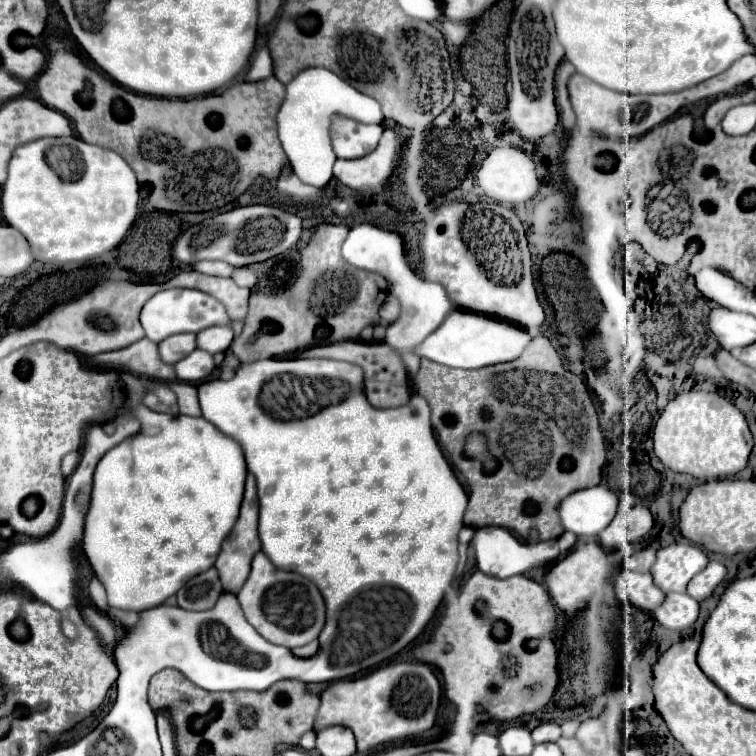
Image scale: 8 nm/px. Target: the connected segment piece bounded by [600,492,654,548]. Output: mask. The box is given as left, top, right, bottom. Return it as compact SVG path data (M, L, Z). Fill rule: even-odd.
M628 492L620 494L618 514L612 524L600 534L600 542L606 548L614 548L622 542L636 542L652 530L652 524L652 514L644 504L634 502Z

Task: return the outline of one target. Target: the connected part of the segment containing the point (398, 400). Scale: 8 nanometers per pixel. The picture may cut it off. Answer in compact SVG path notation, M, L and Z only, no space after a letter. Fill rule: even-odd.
M342 340L334 344L324 346L312 346L302 352L298 352L300 358L334 358L334 360L346 360L352 364L358 364L366 372L366 398L376 408L396 408L404 406L410 400L408 392L408 380L406 380L406 368L400 358L400 354L388 346L386 342L362 342L362 340Z

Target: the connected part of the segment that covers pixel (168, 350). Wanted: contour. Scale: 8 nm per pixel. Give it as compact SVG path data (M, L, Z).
M174 334L158 344L158 352L166 364L176 364L196 350L196 334Z

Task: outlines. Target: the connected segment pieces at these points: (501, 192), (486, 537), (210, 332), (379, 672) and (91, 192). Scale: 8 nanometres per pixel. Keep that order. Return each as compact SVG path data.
M504 146L504 148L490 150L490 154L486 156L486 160L480 164L480 168L476 172L476 184L494 202L510 204L514 208L514 206L518 206L522 202L528 202L528 200L532 200L536 196L538 186L540 186L540 180L536 176L532 158L528 158L520 148Z
M480 528L480 530L476 530L476 534L472 538L472 546L474 546L474 552L476 552L478 568L484 574L494 576L494 578L510 578L510 576L516 576L516 574L524 574L530 568L554 562L560 554L556 540L538 542L538 544L530 546L530 544L522 544L506 528Z
M212 326L206 328L204 332L198 334L198 348L216 354L216 352L226 352L230 348L230 342L234 338L232 328L228 326Z
M396 662L376 668L368 676L356 680L340 680L328 686L316 714L314 732L326 726L346 726L356 736L358 752L364 754L378 744L420 734L434 726L440 702L440 684L428 664L422 662Z
M40 138L14 150L8 180L2 188L2 214L28 240L40 262L68 264L98 258L116 248L138 214L138 182L128 162L114 150L72 138L82 152L86 170L80 180L64 182L46 162L46 150L58 138Z

